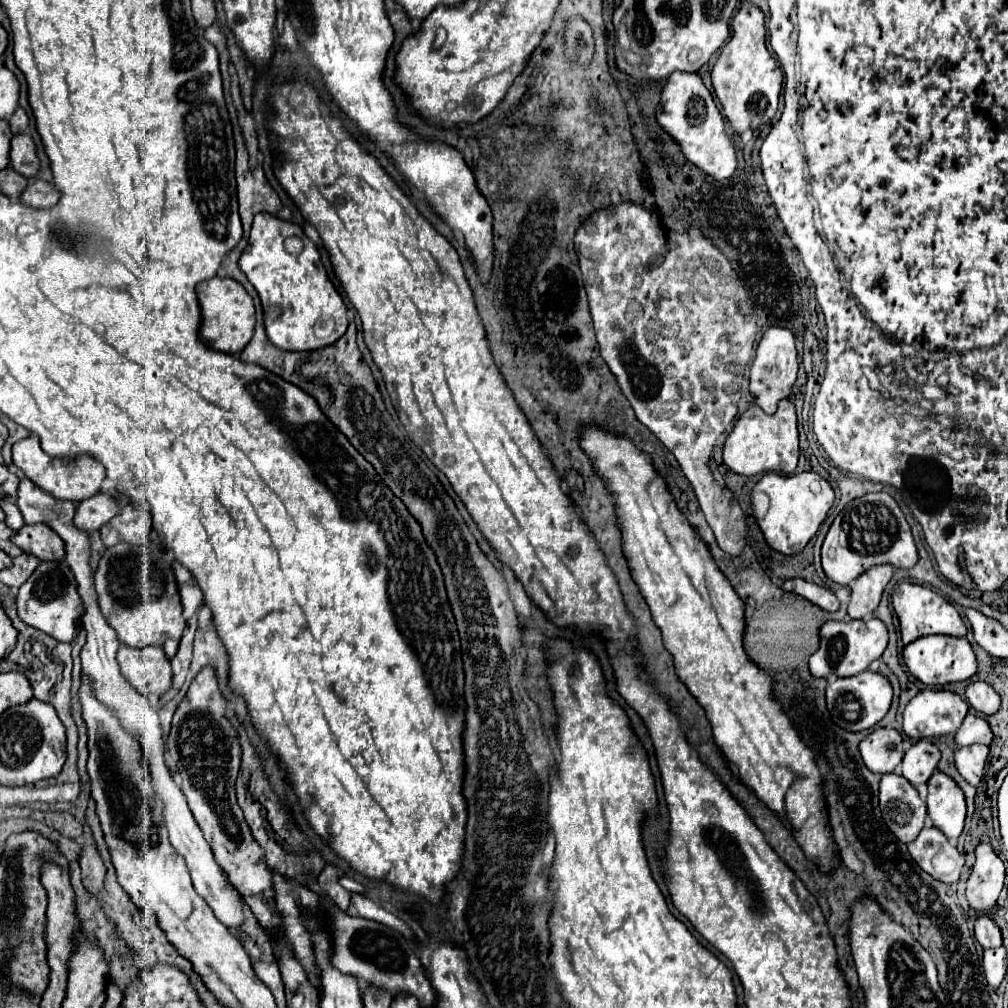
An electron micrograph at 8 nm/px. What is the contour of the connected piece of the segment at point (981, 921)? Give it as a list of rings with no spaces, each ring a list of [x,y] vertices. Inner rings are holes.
[[[981,915],[977,921],[975,921],[975,939],[979,941],[979,945],[983,949],[989,949],[989,947],[999,947],[1003,945],[1003,939],[1001,939],[1001,929],[999,925],[989,917],[989,915]]]

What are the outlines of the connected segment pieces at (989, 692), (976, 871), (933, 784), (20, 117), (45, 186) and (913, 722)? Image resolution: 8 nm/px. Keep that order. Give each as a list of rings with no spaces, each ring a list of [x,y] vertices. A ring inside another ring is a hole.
[[[975,681],[975,683],[969,683],[967,689],[965,689],[965,697],[967,697],[967,703],[983,713],[983,715],[991,715],[991,713],[997,713],[999,705],[1001,705],[1001,699],[999,695],[995,693],[995,689],[991,685],[987,685],[985,681]]]
[[[981,841],[977,845],[975,857],[977,857],[977,861],[967,879],[965,897],[971,905],[971,909],[987,913],[995,905],[995,901],[1003,889],[1005,867],[1003,867],[1003,861],[999,859],[999,855],[993,851],[993,847],[985,841]]]
[[[935,771],[927,781],[927,809],[933,825],[943,831],[949,841],[955,841],[963,831],[965,797],[959,785],[941,771]]]
[[[19,107],[19,109],[11,115],[9,123],[11,123],[11,131],[13,131],[13,135],[17,135],[17,133],[23,133],[23,131],[27,129],[27,125],[29,125],[29,117],[27,117],[27,113]]]
[[[35,179],[35,183],[31,183],[21,195],[21,203],[31,207],[53,207],[57,201],[59,201],[57,187],[41,179]]]
[[[919,691],[903,711],[903,733],[913,739],[953,735],[967,715],[967,703],[951,691]]]

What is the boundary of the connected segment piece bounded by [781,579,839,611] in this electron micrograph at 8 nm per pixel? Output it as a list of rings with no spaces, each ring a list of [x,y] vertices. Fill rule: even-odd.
[[[789,579],[781,587],[789,593],[795,593],[795,595],[811,601],[813,605],[817,605],[825,611],[837,611],[839,609],[839,599],[833,595],[833,591],[819,587],[815,583],[807,583],[803,579]]]

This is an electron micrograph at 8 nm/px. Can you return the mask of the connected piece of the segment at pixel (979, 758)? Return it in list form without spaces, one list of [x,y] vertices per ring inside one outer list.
[[[969,745],[955,751],[955,767],[961,773],[961,777],[973,787],[977,787],[983,777],[987,753],[989,753],[987,745]]]

